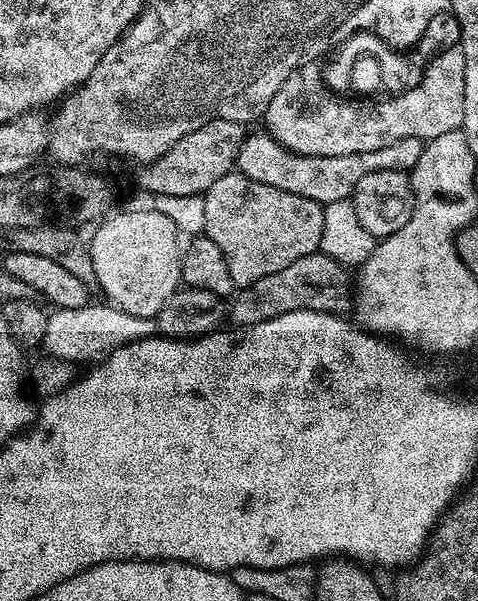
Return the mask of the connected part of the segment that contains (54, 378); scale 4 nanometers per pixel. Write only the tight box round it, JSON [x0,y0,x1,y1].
[33,313,157,396]

